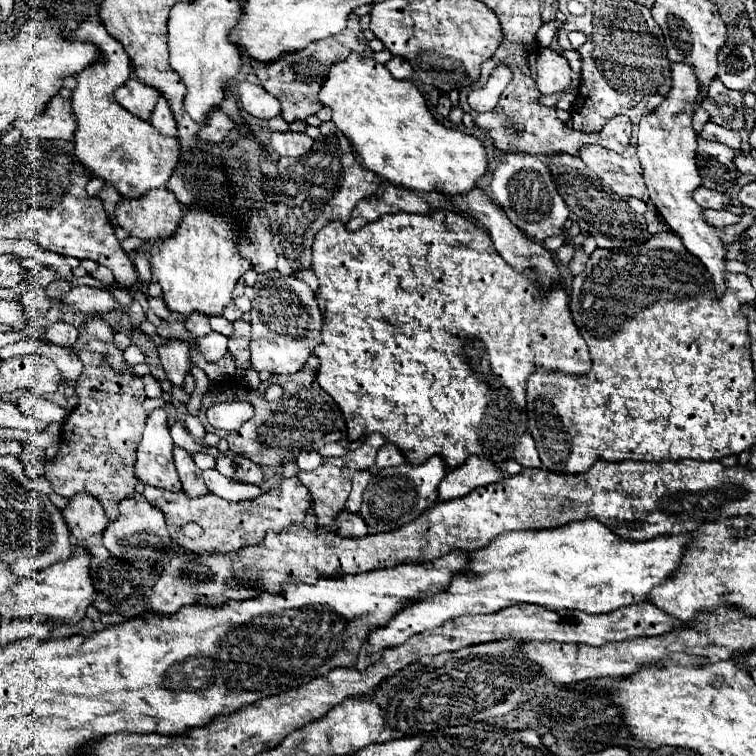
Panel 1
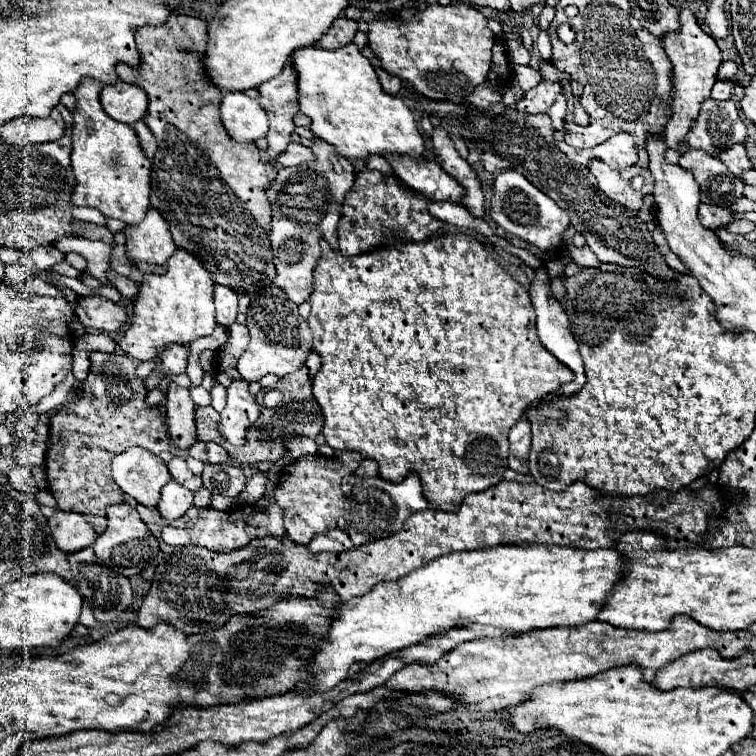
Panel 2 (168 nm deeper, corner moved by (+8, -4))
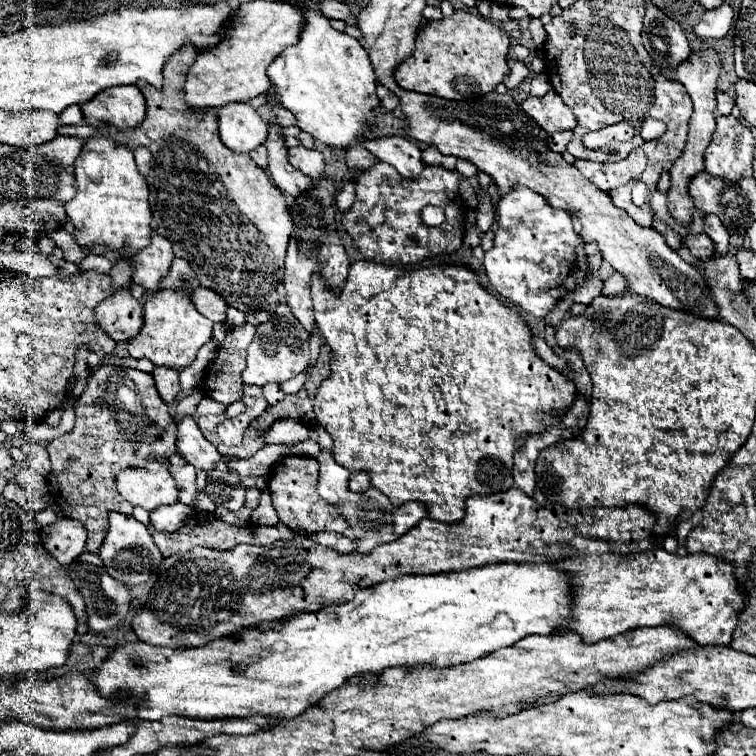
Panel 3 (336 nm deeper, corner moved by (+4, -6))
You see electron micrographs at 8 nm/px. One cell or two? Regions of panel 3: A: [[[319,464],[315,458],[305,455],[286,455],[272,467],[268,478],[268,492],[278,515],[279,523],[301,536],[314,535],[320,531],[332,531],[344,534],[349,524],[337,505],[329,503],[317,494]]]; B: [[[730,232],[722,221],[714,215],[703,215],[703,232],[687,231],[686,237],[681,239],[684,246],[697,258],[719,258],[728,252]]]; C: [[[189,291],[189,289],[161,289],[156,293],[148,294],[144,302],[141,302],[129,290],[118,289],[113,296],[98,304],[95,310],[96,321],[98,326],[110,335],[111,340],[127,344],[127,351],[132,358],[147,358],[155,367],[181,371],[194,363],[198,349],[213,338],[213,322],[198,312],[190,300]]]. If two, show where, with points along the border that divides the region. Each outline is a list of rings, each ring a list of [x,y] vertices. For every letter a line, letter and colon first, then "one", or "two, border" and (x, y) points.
A: one
B: two, border (703, 231), (713, 244), (714, 257)
C: two, border (143, 302), (143, 323), (137, 334), (126, 343)

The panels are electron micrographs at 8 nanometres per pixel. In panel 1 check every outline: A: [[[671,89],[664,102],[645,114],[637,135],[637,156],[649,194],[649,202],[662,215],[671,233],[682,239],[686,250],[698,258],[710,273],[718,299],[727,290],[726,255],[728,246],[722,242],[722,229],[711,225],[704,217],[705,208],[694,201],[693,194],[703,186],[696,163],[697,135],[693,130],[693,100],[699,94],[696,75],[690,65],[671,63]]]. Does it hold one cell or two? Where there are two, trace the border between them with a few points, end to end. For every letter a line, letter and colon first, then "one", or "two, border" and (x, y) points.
A: one

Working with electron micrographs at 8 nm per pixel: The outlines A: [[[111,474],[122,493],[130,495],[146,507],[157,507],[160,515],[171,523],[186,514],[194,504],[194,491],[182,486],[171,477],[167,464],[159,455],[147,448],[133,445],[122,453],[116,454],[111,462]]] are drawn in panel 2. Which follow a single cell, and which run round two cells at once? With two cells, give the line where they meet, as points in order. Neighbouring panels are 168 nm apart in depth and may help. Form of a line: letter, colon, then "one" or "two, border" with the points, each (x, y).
A: two, border (171, 477), (160, 490), (157, 506)

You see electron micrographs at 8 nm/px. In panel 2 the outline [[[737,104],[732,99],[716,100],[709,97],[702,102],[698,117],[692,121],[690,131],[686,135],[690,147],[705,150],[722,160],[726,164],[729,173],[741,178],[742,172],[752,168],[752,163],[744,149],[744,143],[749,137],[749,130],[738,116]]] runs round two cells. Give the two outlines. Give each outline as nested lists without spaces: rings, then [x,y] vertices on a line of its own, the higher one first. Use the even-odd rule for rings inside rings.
[[[714,97],[706,98],[686,135],[689,148],[716,155],[717,151],[734,144],[744,145],[749,130],[738,113],[737,104],[732,99],[719,101]]]
[[[734,144],[732,147],[717,151],[716,157],[720,158],[723,164],[726,164],[729,173],[741,178],[742,172],[752,168],[752,163],[746,152],[744,145]]]

